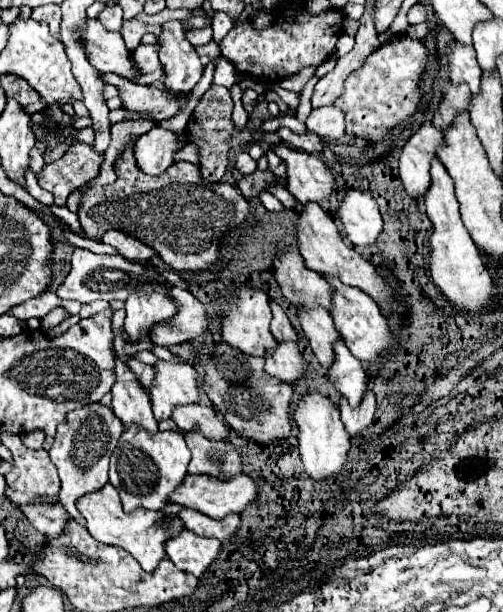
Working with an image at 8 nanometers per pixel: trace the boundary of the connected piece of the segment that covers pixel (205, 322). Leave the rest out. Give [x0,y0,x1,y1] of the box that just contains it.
[150,286,212,346]

